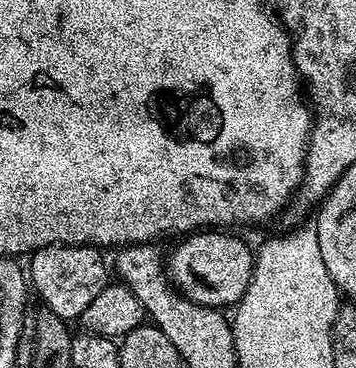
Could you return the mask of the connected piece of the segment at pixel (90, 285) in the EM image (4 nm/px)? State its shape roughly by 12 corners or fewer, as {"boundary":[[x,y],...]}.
{"boundary":[[92,245],[29,254],[28,281],[67,323],[108,283]]}

